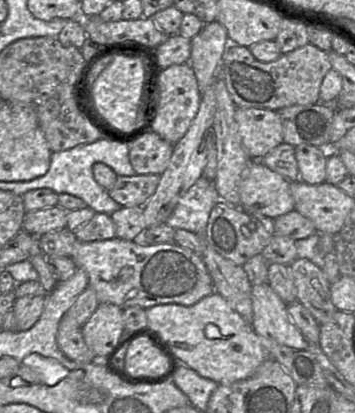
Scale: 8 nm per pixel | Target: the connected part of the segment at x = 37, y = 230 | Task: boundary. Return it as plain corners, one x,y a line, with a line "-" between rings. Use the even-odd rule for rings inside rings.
55,206
27,212
23,219
22,230
33,236
40,236
65,228
66,225
67,211
60,206

